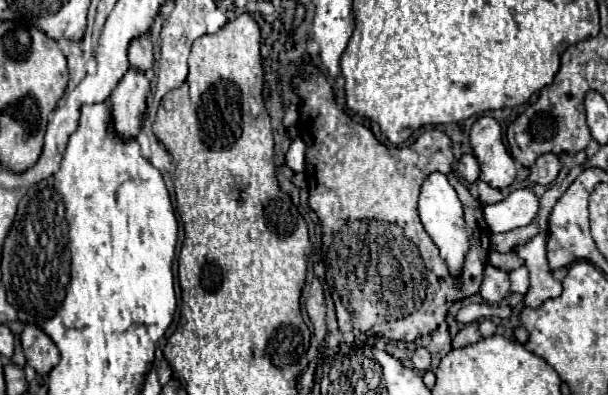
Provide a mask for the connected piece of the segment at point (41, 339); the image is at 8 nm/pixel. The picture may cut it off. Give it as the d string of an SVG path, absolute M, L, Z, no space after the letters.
M25 324L21 344L27 356L27 364L33 366L39 374L47 374L59 362L59 350L55 342L39 326Z

